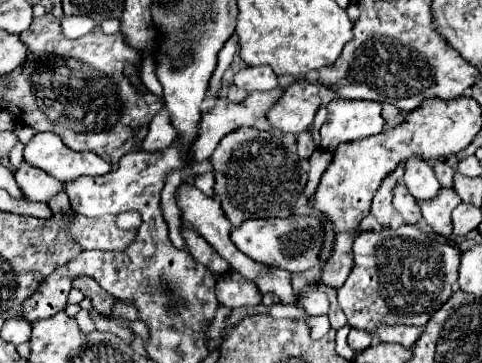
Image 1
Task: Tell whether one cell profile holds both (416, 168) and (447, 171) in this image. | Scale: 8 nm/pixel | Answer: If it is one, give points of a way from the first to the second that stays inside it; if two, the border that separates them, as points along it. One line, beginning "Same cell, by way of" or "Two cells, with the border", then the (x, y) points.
Two cells, with the border (432, 163), (432, 168), (434, 168), (437, 179), (439, 180), (439, 183), (441, 184), (442, 188)

